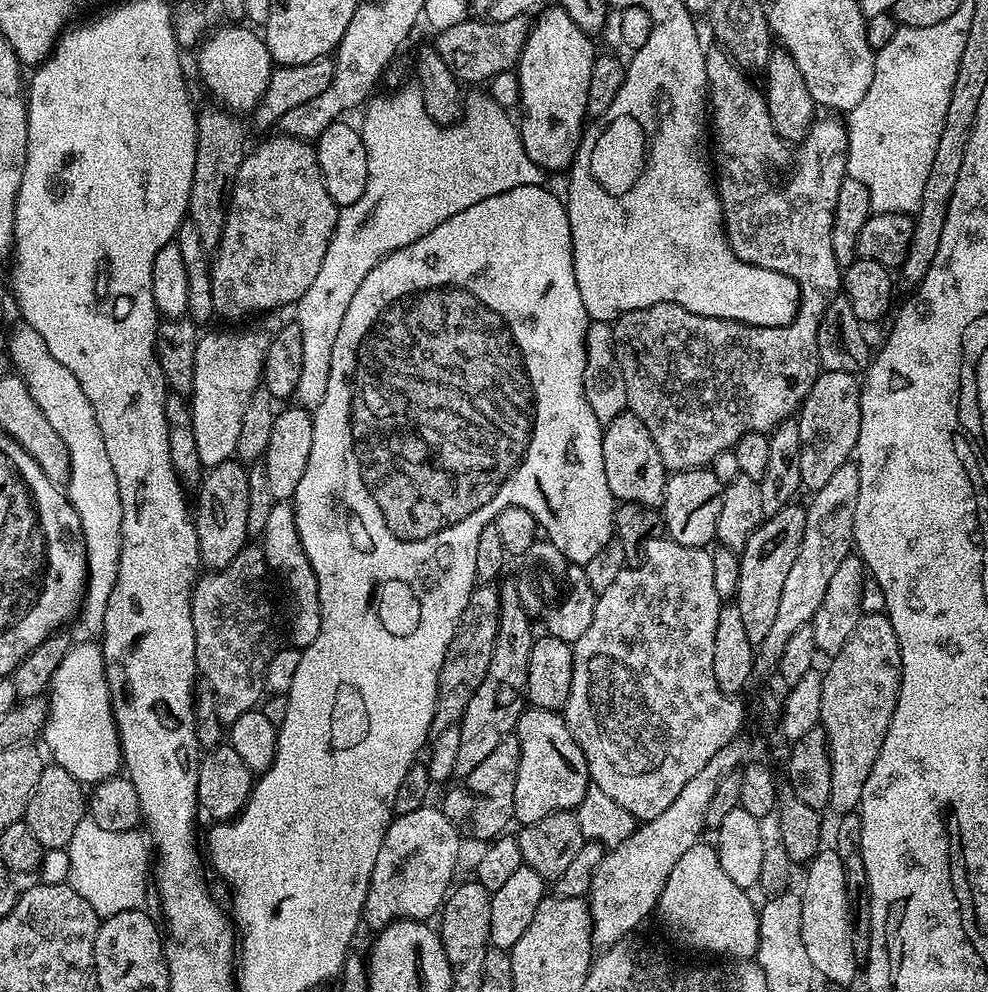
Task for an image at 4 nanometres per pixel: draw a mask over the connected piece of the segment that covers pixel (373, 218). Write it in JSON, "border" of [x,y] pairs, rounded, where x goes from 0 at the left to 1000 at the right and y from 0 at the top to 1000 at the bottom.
{"border":[[[424,88],[405,89],[398,97],[384,97],[382,96],[371,106],[371,109],[373,109],[372,114],[368,117],[368,126],[363,126],[362,129],[368,144],[370,171],[372,172],[371,177],[368,179],[368,191],[362,195],[357,206],[343,211],[340,227],[338,228],[338,236],[330,248],[330,260],[326,260],[326,268],[322,268],[322,277],[318,279],[318,284],[314,284],[314,292],[310,292],[310,296],[306,296],[306,300],[299,305],[301,319],[298,325],[306,333],[306,381],[300,390],[298,403],[303,410],[313,413],[321,411],[326,405],[326,401],[330,401],[330,385],[334,385],[334,361],[338,357],[338,341],[342,341],[342,333],[346,333],[346,321],[350,321],[350,313],[354,309],[354,303],[362,293],[362,288],[366,288],[366,280],[370,280],[370,276],[374,276],[374,272],[379,272],[379,268],[383,268],[383,264],[387,260],[391,260],[399,252],[415,248],[415,244],[423,244],[423,240],[435,236],[439,232],[439,228],[447,228],[447,224],[451,224],[451,220],[460,220],[460,216],[466,215],[467,212],[473,212],[475,208],[481,208],[483,204],[492,204],[492,200],[500,200],[500,196],[512,196],[512,192],[520,192],[520,188],[550,186],[552,184],[551,180],[553,180],[551,170],[546,169],[540,163],[536,163],[536,159],[532,155],[532,147],[526,138],[523,122],[521,120],[518,122],[514,118],[517,117],[515,110],[504,107],[504,103],[500,103],[498,98],[493,95],[487,95],[487,97],[475,96],[470,106],[468,120],[456,127],[440,125],[434,119],[431,115],[431,107],[427,103],[427,95]]]}

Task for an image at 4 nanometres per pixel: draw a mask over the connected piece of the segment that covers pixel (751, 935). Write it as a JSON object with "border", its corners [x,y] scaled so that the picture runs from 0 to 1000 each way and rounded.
{"border":[[[710,849],[690,865],[686,873],[678,877],[674,893],[670,893],[664,919],[668,927],[689,948],[709,960],[722,960],[725,966],[740,966],[742,969],[762,967],[767,958],[768,925],[766,912],[761,912],[758,900],[745,890],[739,889],[724,854]]]}

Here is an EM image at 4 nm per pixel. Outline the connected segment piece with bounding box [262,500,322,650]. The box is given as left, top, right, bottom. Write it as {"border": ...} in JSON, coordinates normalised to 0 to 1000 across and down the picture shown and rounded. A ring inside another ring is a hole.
{"border":[[[278,505],[276,514],[270,520],[265,551],[272,574],[278,580],[279,577],[283,580],[283,585],[291,592],[291,601],[296,604],[295,648],[305,655],[310,654],[314,651],[314,647],[318,647],[318,643],[322,643],[326,631],[322,583],[318,583],[318,571],[314,571],[314,563],[310,563],[310,554],[306,554],[306,542],[302,542],[302,530],[293,505]]]}

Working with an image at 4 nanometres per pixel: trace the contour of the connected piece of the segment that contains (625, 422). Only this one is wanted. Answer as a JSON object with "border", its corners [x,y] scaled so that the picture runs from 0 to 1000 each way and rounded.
{"border":[[[633,414],[611,431],[609,466],[613,470],[613,490],[628,506],[639,506],[667,513],[672,506],[674,473],[666,458],[666,450],[658,442],[658,433],[650,429],[643,417]]]}

